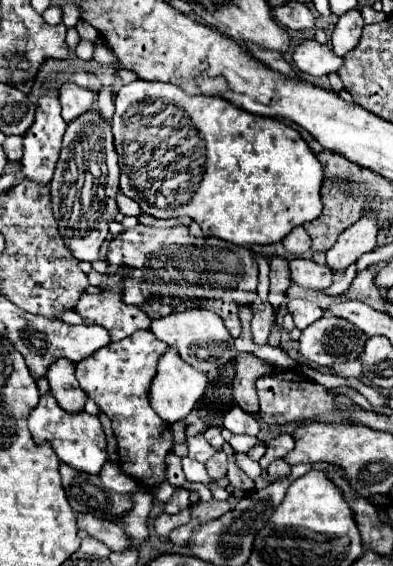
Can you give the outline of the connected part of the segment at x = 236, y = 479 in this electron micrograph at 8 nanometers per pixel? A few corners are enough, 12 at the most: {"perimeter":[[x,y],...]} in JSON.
{"perimeter":[[224,443],[232,489],[254,489],[254,481],[238,467],[236,451]]}

